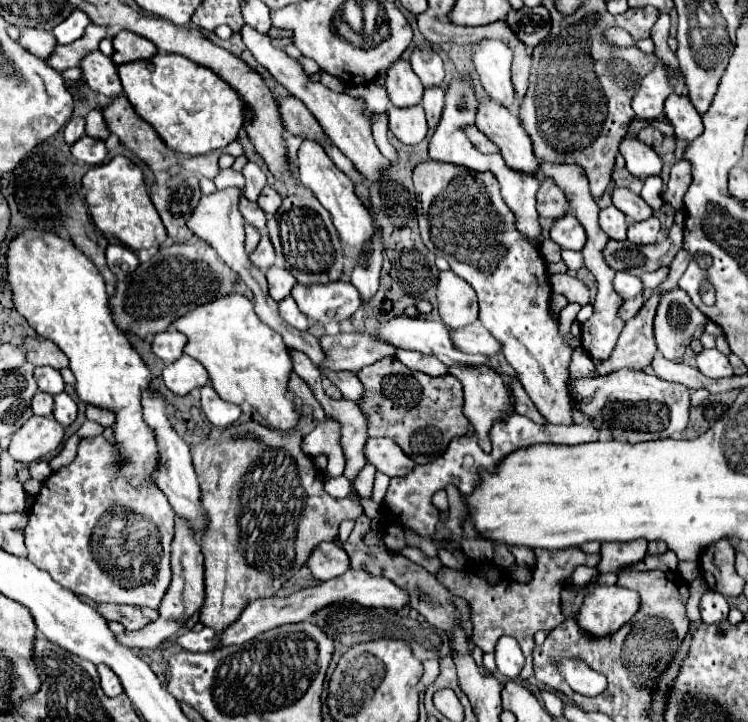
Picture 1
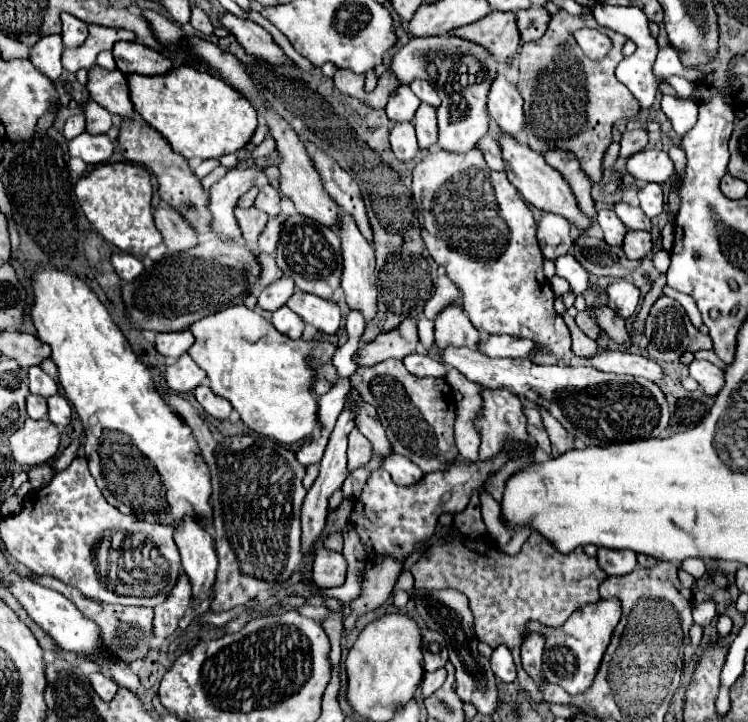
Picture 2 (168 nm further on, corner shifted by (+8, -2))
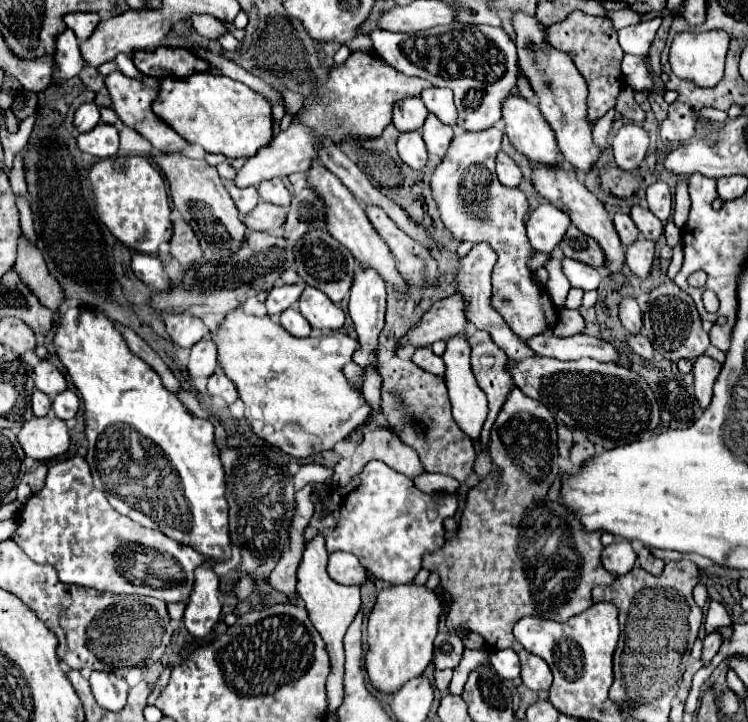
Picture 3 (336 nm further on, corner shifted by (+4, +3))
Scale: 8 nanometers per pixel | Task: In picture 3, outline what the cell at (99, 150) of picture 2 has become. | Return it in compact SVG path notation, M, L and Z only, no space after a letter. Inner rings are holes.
M98 124L86 134L78 134L78 148L96 158L110 158L118 152L118 130L110 124Z

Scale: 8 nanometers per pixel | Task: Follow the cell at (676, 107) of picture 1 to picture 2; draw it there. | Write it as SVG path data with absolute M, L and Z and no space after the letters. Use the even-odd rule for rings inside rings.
M670 95L662 97L662 111L672 121L672 127L680 137L690 131L698 117L698 105L694 101L680 101Z

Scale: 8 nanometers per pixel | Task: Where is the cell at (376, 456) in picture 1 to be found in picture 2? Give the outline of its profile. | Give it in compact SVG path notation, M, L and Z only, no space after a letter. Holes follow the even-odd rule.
M396 453L388 461L384 461L382 467L392 475L392 481L396 485L410 487L410 485L416 485L424 477L424 473L420 471L418 465L414 465L412 461L408 461L406 457L400 457Z

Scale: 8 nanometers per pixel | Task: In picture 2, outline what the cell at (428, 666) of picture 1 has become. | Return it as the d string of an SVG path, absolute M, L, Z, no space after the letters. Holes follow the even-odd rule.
M438 669L436 673L426 673L422 679L422 695L430 697L438 687L442 687L442 683L446 681L446 669Z

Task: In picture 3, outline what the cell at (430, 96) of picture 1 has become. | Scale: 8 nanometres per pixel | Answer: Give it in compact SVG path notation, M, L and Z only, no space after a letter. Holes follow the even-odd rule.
M428 114L424 126L422 126L422 136L428 148L428 156L432 160L440 160L452 140L452 126L436 120L436 116Z

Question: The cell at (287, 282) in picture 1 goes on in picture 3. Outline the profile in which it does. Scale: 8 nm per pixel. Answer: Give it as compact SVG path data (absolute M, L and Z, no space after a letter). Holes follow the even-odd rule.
M296 282L296 284L276 284L266 298L266 308L270 316L282 314L286 308L294 306L302 294L302 290L306 288L304 282Z

